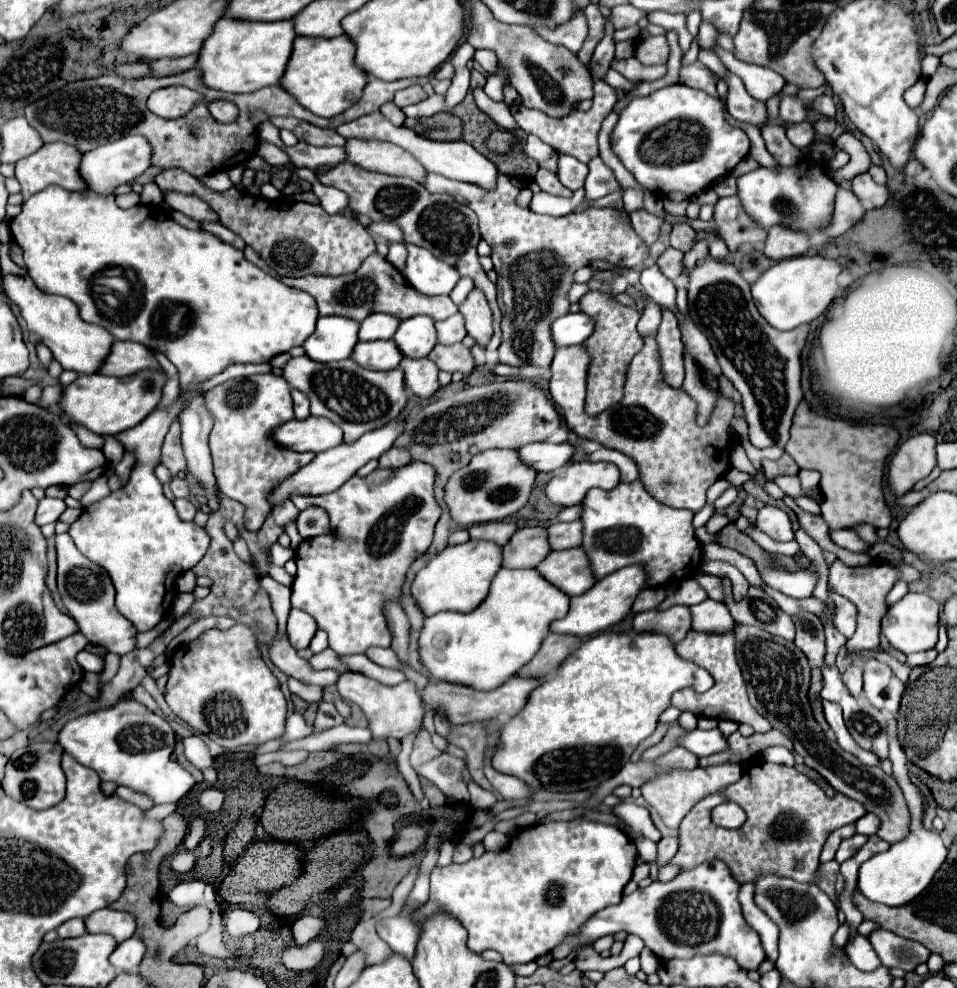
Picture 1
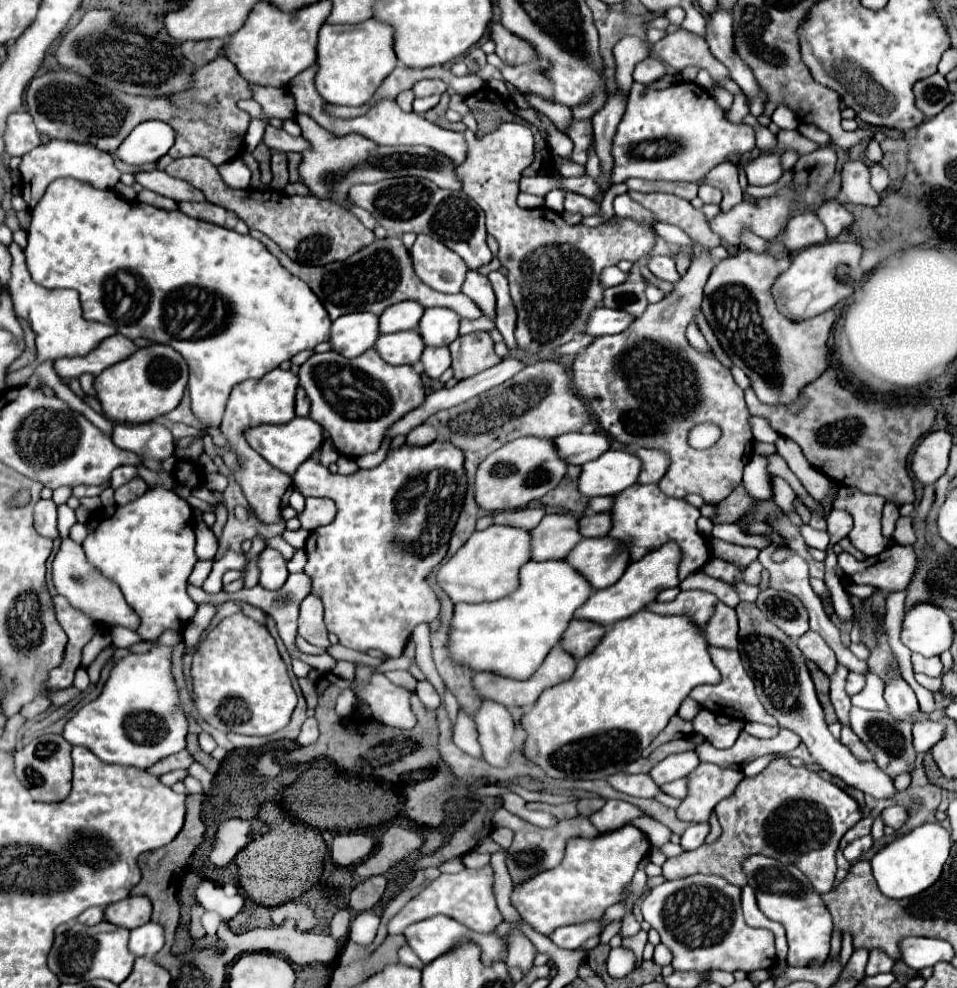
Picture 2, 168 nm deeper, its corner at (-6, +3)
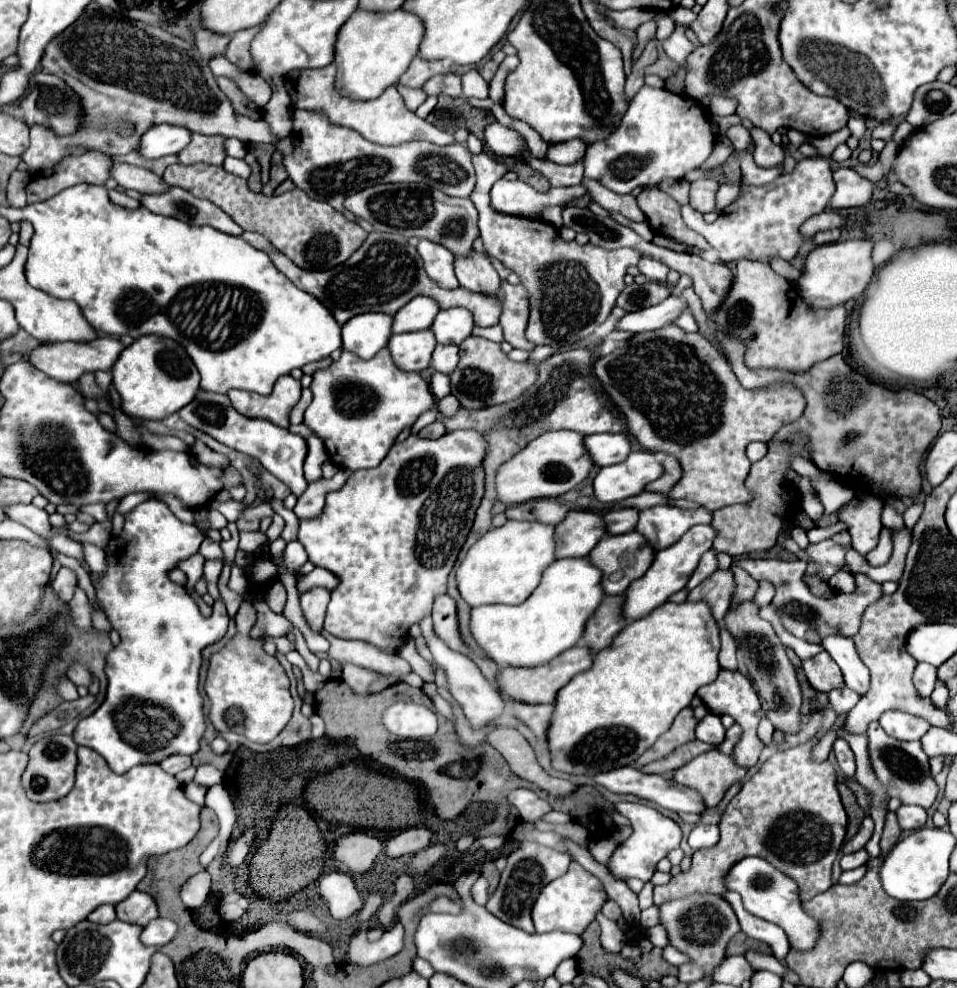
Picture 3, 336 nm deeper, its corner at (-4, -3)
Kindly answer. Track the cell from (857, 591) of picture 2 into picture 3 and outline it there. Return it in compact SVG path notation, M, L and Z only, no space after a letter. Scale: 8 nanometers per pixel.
M839 569L827 583L839 593L853 593L855 591L855 577L843 569Z

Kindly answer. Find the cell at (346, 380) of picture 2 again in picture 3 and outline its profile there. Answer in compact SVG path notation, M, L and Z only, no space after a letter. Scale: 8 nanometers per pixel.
M387 349L363 361L343 351L339 361L313 373L313 401L305 411L305 425L325 443L329 459L345 469L371 469L391 449L395 437L411 427L417 417L435 407L427 381L419 373L405 373L391 361Z

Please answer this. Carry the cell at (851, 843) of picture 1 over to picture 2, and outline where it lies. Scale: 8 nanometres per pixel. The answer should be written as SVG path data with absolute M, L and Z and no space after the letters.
M867 835L867 837L855 839L853 843L849 843L849 845L843 849L843 855L845 855L845 859L847 859L849 863L853 863L853 861L859 861L871 847L873 847L873 839L871 839L871 835Z

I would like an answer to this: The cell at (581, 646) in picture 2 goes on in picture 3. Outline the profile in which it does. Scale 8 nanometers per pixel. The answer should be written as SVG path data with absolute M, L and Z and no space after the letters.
M623 595L603 599L599 609L591 615L591 619L585 625L581 645L585 645L593 653L609 647L613 635L617 635L617 631L621 631L623 625L627 623L621 617L621 603L623 603Z

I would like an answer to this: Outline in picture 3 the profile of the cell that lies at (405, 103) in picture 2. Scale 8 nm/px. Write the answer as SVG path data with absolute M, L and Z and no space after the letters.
M397 85L397 89L399 89L399 93L405 101L405 107L409 111L415 111L427 99L427 95L421 89L409 89L409 87L401 87L401 85Z

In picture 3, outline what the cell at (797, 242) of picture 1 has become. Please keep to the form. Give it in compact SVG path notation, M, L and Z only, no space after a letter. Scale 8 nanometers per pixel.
M829 211L829 213L819 213L819 215L813 215L809 217L803 225L801 225L801 235L805 239L811 239L815 233L819 231L825 231L829 227L841 227L845 223L845 219L841 215L837 215L835 211Z

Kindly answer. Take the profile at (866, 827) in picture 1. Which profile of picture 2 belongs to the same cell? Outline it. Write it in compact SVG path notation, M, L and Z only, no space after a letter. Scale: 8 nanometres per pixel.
M893 805L883 811L883 823L891 825L893 829L901 829L909 819L909 809L905 805Z

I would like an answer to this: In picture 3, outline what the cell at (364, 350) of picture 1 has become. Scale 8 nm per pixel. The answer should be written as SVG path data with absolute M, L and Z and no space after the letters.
M429 329L419 333L391 335L387 343L393 363L403 371L417 371L417 373L429 367L435 345L437 341L433 339L433 333Z

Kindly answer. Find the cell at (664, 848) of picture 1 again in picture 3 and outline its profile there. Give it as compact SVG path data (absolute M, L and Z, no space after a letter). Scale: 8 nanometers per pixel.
M695 825L693 831L689 833L689 845L697 851L697 849L705 849L705 847L713 847L719 841L719 827L717 825Z

